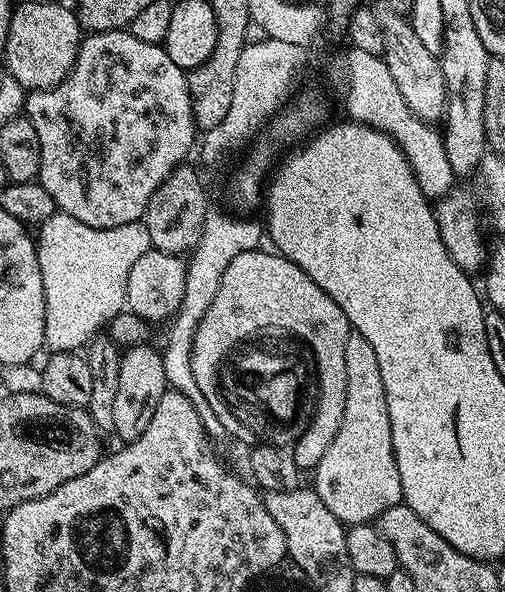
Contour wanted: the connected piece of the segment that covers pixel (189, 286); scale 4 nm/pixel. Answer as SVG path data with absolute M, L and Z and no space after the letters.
M186 267L183 301L169 325L171 327L165 335L165 347L162 346L160 352L163 357L163 373L166 384L172 390L183 393L183 397L192 401L203 421L206 433L214 440L224 440L226 433L223 424L219 422L219 417L215 417L211 405L207 405L203 392L199 389L199 384L195 382L194 374L191 373L191 345L195 341L195 329L199 329L199 321L203 321L203 313L207 313L207 305L211 305L211 297L215 297L218 290L217 271L213 271L213 275L205 275L205 271L190 271Z

